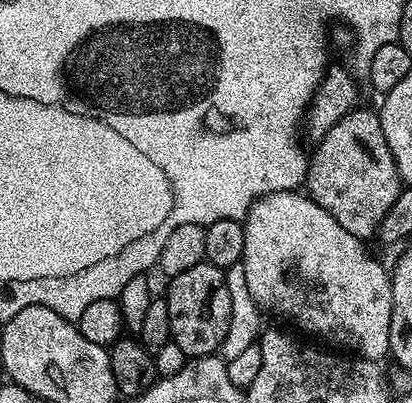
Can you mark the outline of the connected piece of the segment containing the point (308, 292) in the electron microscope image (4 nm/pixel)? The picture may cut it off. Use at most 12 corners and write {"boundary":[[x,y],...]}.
{"boundary":[[299,191],[242,222],[249,294],[343,351],[390,354],[391,274]]}

